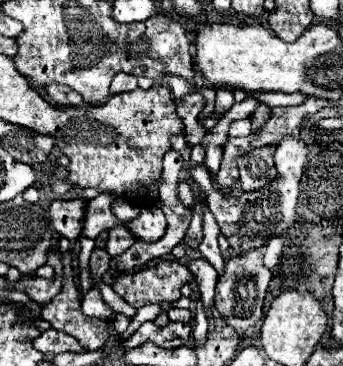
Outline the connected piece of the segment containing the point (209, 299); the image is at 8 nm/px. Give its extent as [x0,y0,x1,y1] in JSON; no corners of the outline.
[188,258,218,308]

